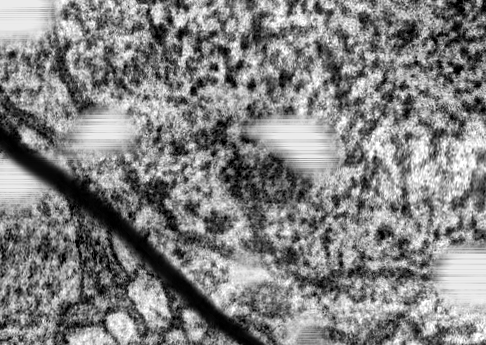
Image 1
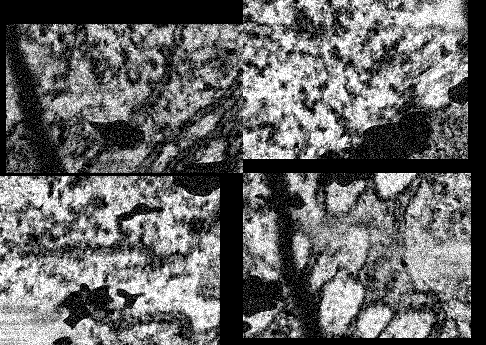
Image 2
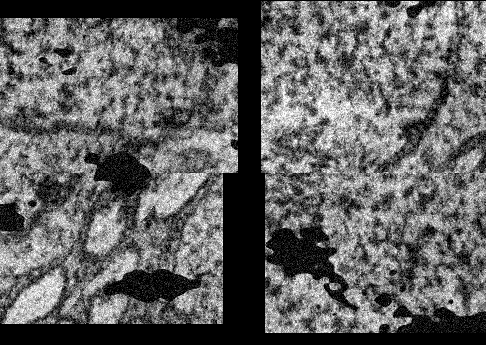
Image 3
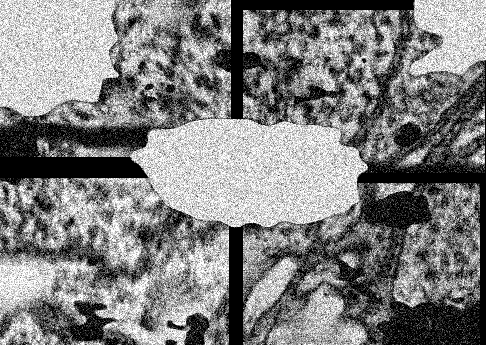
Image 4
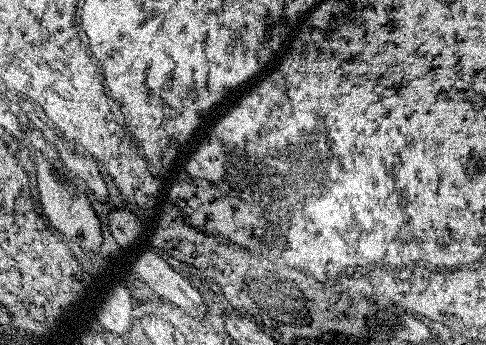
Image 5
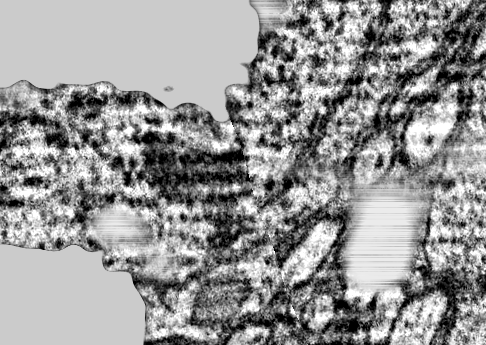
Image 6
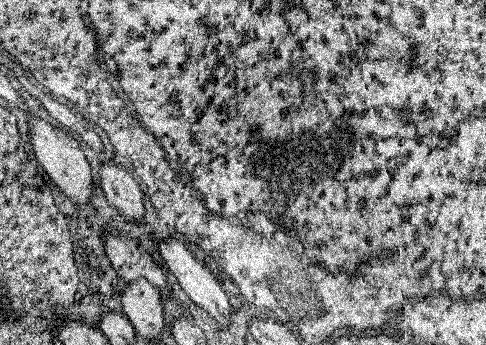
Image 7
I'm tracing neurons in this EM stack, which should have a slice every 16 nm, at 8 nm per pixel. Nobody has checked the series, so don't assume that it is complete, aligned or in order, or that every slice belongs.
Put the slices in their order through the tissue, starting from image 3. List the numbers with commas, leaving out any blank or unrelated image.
3, 1, 2, 4, 7, 6, 5

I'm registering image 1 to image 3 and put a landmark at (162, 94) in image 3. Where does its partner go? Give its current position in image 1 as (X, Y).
(303, 235)

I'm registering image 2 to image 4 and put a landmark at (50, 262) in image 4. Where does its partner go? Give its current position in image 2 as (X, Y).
(101, 255)

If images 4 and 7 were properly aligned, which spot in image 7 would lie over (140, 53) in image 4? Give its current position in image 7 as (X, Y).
(322, 27)

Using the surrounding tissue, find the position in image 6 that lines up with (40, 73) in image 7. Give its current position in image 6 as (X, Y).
(441, 33)

